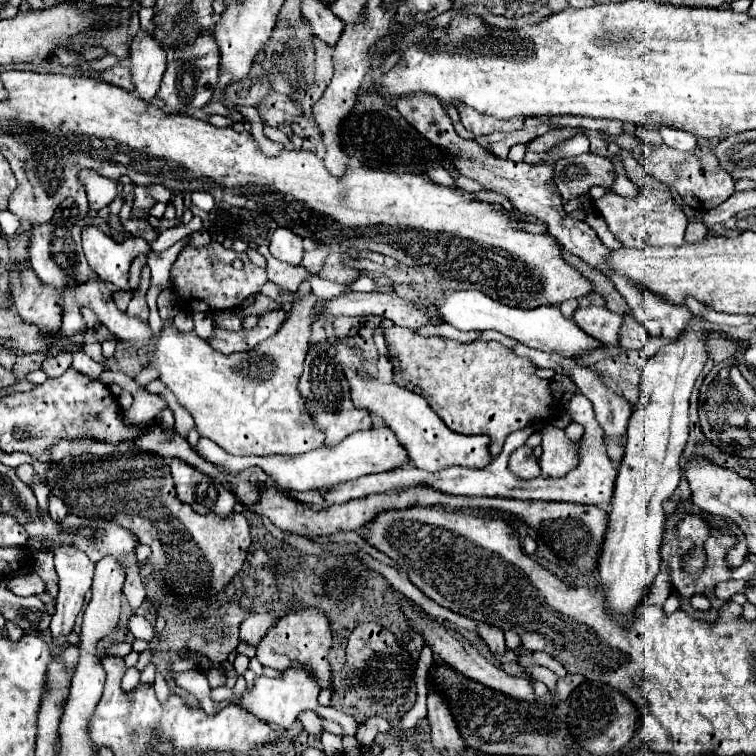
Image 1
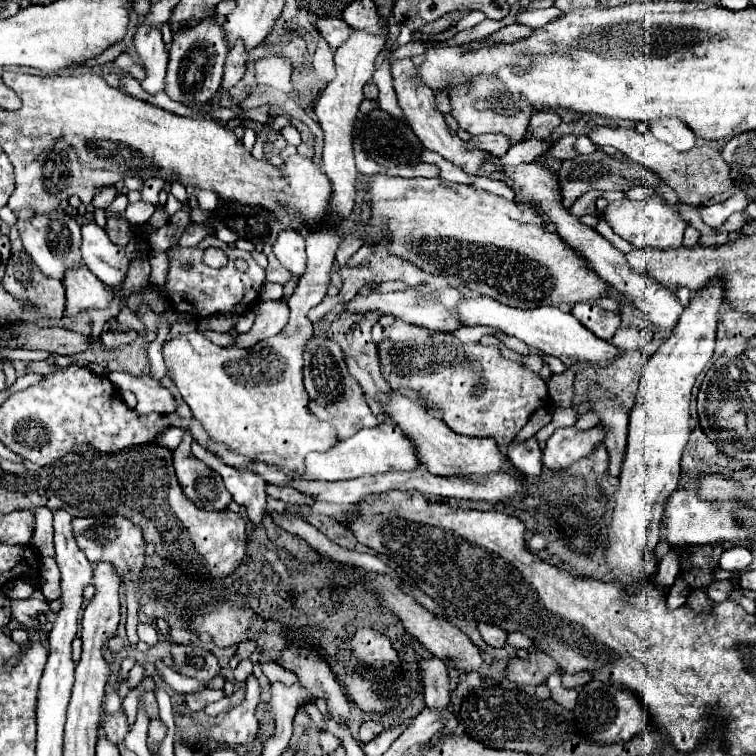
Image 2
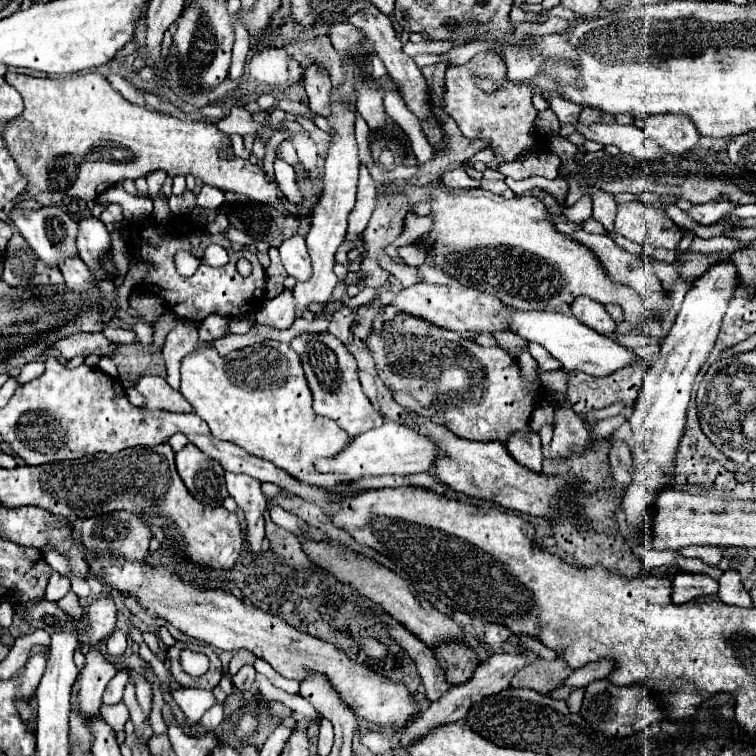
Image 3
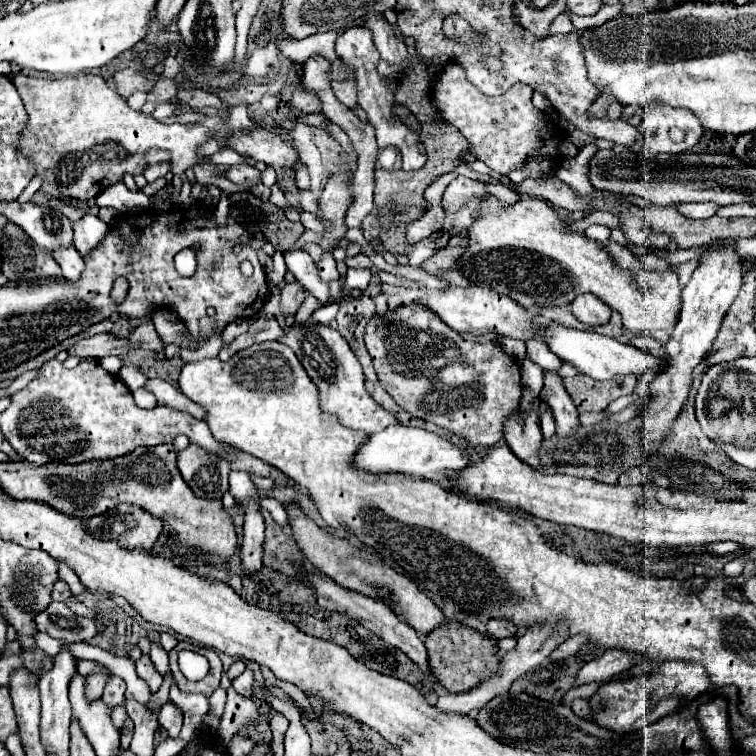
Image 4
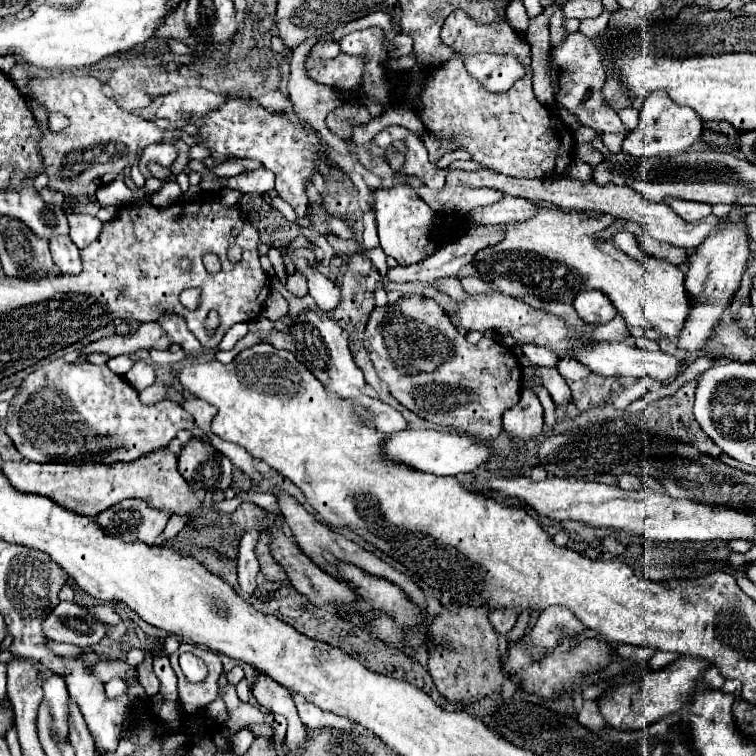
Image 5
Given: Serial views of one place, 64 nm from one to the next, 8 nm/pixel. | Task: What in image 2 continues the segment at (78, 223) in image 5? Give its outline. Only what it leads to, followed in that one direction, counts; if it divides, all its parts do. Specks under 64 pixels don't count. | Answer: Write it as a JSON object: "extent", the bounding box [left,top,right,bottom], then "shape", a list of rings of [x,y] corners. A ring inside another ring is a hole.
{"extent":[82,222,148,286],"shape":[[[96,222],[82,226],[82,262],[108,286],[118,286],[128,270],[130,260],[144,256],[148,250],[146,242],[132,240],[126,246],[126,252],[110,242],[104,228]]]}

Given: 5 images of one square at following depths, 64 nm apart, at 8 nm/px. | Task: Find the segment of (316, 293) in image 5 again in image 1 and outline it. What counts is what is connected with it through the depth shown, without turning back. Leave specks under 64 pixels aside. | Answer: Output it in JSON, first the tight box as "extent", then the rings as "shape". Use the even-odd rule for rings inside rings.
{"extent":[270,228,304,266],"shape":[[[278,228],[272,234],[272,244],[270,244],[270,252],[274,258],[290,264],[290,266],[300,266],[302,256],[304,256],[304,246],[302,246],[302,238],[286,228]]]}

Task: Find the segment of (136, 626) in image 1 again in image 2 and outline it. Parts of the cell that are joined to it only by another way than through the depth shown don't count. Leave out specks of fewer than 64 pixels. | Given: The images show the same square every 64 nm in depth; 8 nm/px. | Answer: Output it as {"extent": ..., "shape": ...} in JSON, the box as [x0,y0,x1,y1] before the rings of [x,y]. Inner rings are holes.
{"extent":[138,624,158,646],"shape":[[[138,624],[138,636],[142,642],[146,642],[148,646],[154,646],[158,642],[158,632],[154,630],[154,626],[150,624]]]}

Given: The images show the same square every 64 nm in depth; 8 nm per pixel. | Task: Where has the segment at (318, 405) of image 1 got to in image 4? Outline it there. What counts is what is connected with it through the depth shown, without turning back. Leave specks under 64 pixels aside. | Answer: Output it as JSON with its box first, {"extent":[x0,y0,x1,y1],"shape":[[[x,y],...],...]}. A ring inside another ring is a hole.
{"extent":[278,322,398,432],"shape":[[[294,322],[292,326],[284,326],[284,336],[278,338],[278,342],[290,346],[302,366],[306,368],[308,376],[314,380],[314,384],[320,390],[320,406],[328,412],[334,412],[342,424],[354,430],[366,430],[366,432],[380,432],[392,424],[398,424],[396,416],[388,410],[384,410],[364,388],[364,374],[362,366],[358,364],[354,352],[350,350],[348,342],[342,338],[342,334],[326,324],[318,322]]]}

